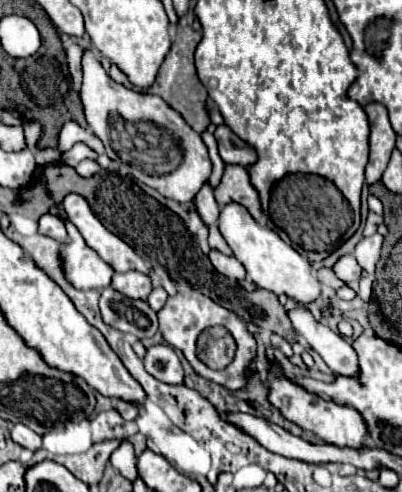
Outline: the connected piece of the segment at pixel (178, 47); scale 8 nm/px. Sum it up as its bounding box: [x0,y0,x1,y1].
[147,27,211,133]

